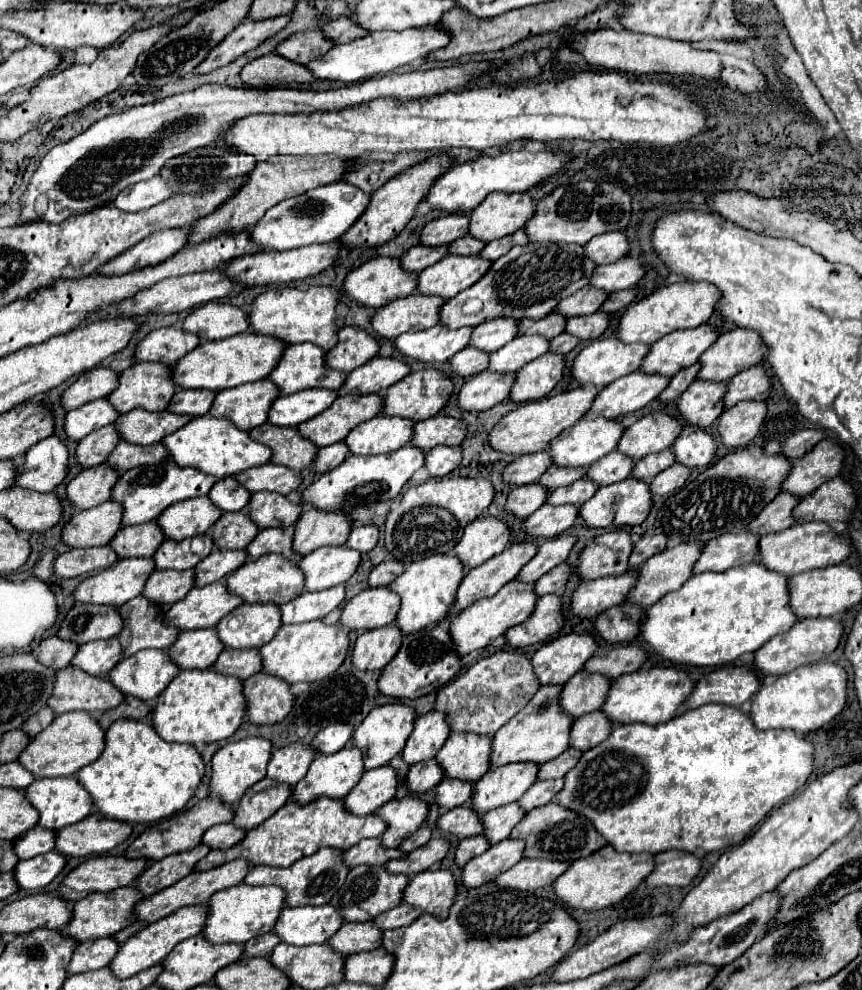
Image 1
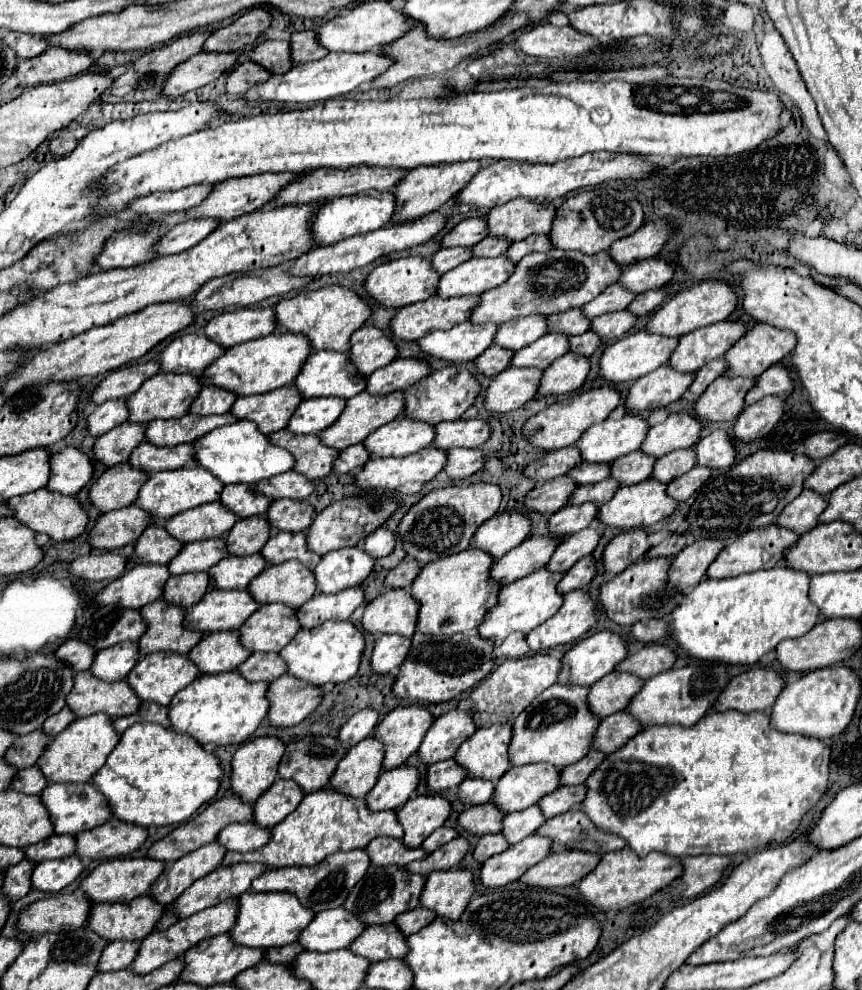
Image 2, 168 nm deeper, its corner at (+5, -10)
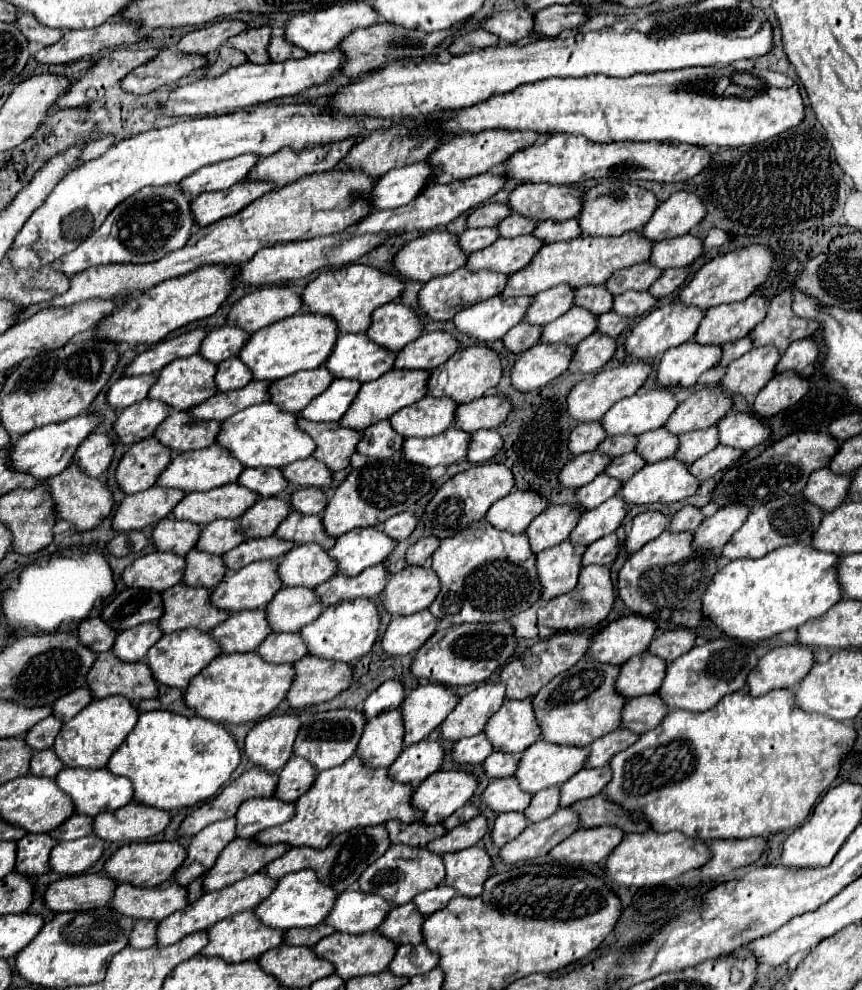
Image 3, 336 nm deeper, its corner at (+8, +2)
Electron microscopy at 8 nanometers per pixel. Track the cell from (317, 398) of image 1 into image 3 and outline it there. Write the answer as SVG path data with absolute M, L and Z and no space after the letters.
M334 380L328 386L328 390L324 390L320 396L316 396L300 414L306 420L336 422L348 412L360 386L362 384L358 380Z

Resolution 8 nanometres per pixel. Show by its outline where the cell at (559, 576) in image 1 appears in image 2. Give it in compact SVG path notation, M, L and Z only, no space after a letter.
M585 556L563 574L563 578L559 582L559 592L567 594L571 590L585 588L593 576L595 576L595 560L591 556Z

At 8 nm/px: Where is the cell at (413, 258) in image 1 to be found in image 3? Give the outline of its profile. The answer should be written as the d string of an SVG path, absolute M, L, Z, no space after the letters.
M470 228L464 234L460 234L460 246L466 252L476 252L482 248L488 248L490 244L494 244L500 238L498 228Z

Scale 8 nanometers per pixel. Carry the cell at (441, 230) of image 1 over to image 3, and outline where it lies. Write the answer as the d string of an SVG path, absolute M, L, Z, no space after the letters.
M484 204L480 208L476 208L470 218L468 218L468 228L480 228L480 226L498 226L500 220L504 220L506 216L510 216L512 210L506 204Z

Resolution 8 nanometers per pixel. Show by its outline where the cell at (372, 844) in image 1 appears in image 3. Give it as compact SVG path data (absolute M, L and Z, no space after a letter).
M390 820L386 822L386 828L390 832L392 844L406 844L406 846L418 846L418 848L424 848L428 842L448 832L442 824L434 826L434 824L424 824L422 820L412 824L400 824L400 820Z

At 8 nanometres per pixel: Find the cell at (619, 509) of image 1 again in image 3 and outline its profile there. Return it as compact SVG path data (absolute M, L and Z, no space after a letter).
M666 458L654 464L646 464L636 472L620 490L620 496L630 504L654 504L654 502L678 502L692 496L700 482L690 476L684 462Z

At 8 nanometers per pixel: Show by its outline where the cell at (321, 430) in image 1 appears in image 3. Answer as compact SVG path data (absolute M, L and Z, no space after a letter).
M390 370L384 376L380 376L378 380L362 384L362 388L352 404L352 410L348 410L348 414L340 420L340 424L348 426L348 428L364 430L380 420L388 420L398 410L402 410L426 396L424 380L428 380L428 372L430 370Z

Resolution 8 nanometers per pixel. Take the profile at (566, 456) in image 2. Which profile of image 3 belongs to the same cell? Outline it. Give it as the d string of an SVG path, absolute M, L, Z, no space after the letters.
M582 422L570 434L570 450L574 454L592 452L596 450L596 444L600 444L604 438L606 432L600 422Z

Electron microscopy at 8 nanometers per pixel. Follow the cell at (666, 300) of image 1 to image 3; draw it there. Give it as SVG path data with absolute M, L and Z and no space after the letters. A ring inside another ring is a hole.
M750 244L746 248L716 256L714 260L704 264L696 272L696 276L680 290L680 302L688 306L698 306L698 308L712 308L718 304L740 302L768 280L770 270L774 268L776 256L778 254L770 246L762 246L762 244ZM718 300L726 300L726 302L718 302Z

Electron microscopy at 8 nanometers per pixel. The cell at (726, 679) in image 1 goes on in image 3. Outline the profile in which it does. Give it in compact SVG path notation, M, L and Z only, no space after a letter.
M790 644L774 648L762 656L758 666L750 672L746 692L750 696L762 696L774 688L796 688L814 664L814 652L806 646Z

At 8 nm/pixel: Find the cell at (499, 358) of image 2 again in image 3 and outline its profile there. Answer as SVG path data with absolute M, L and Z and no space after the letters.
M520 322L502 340L504 340L508 350L518 354L518 352L526 352L534 344L538 344L542 330L544 330L544 326L534 326L534 324L528 324L528 322Z

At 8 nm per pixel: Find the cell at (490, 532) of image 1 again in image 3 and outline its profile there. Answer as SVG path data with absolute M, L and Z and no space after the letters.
M514 490L492 504L492 508L486 512L486 520L498 530L522 534L546 506L548 500L540 494Z

